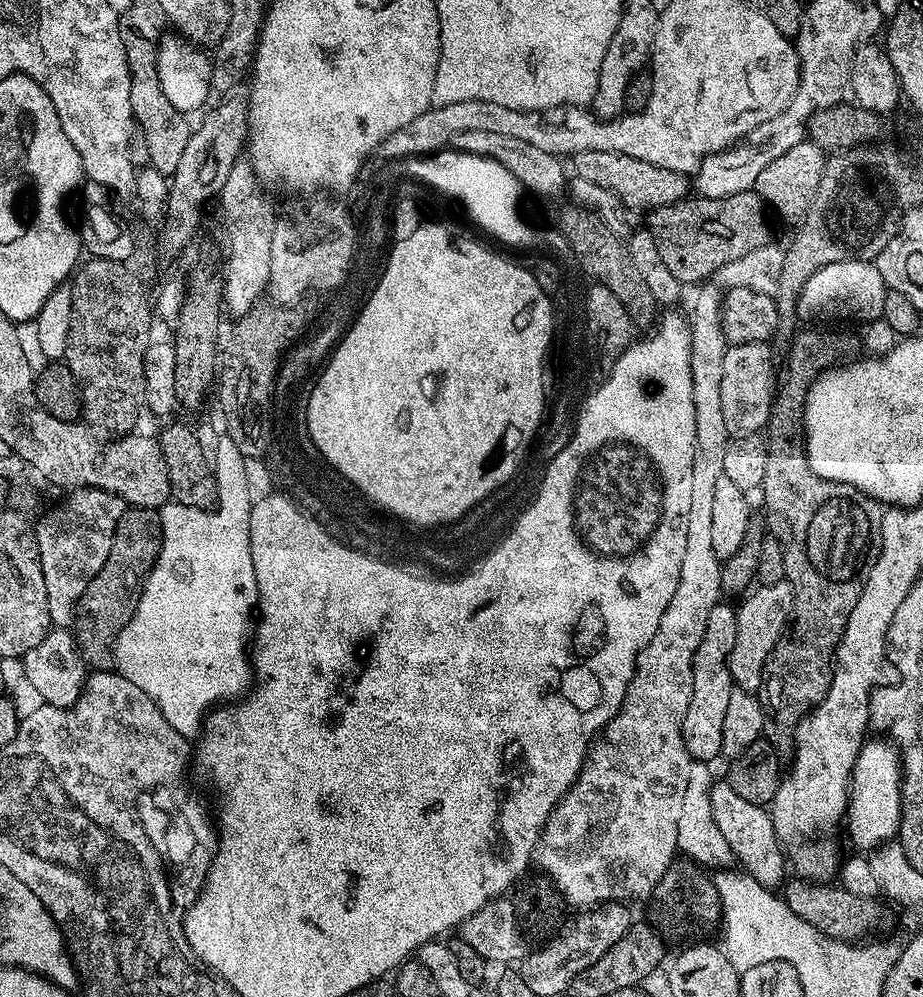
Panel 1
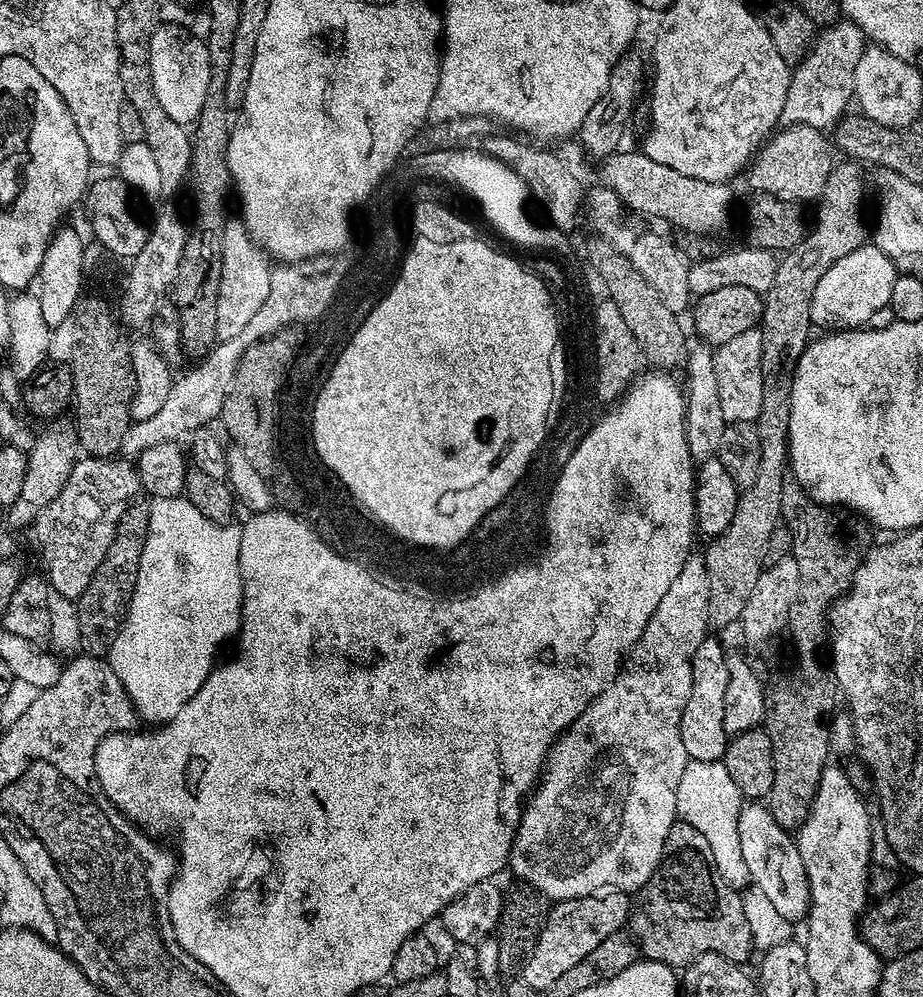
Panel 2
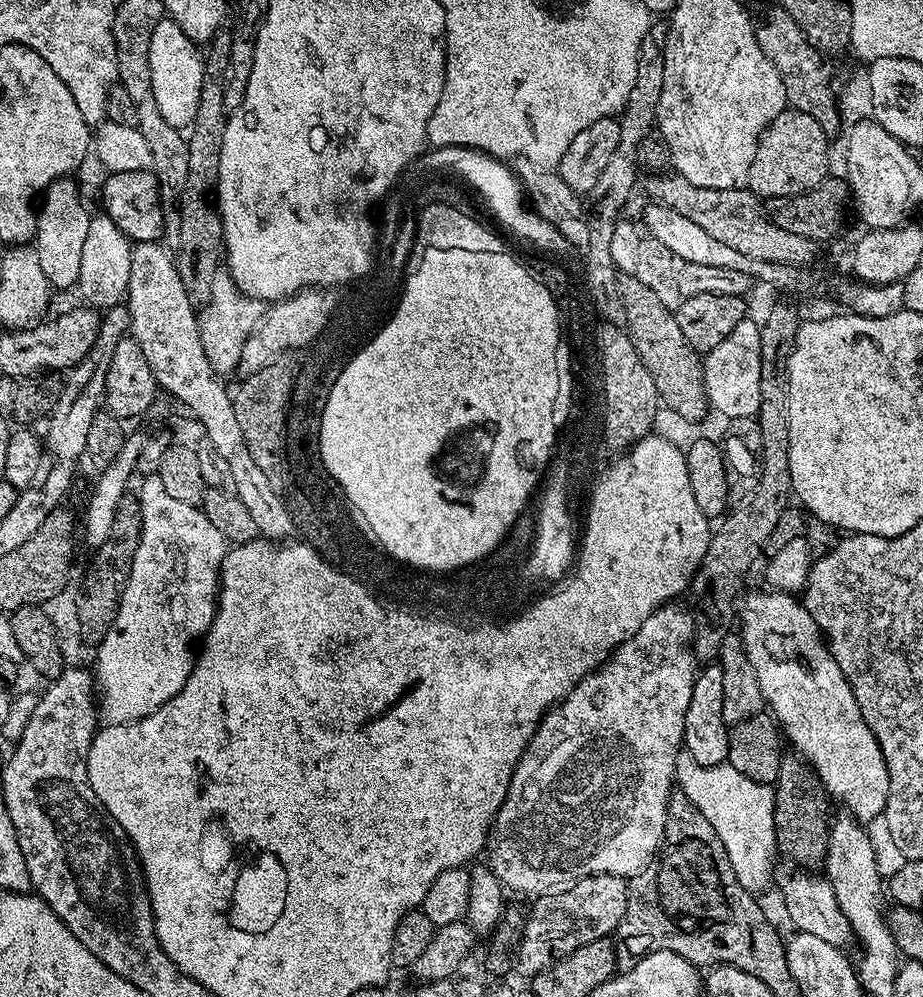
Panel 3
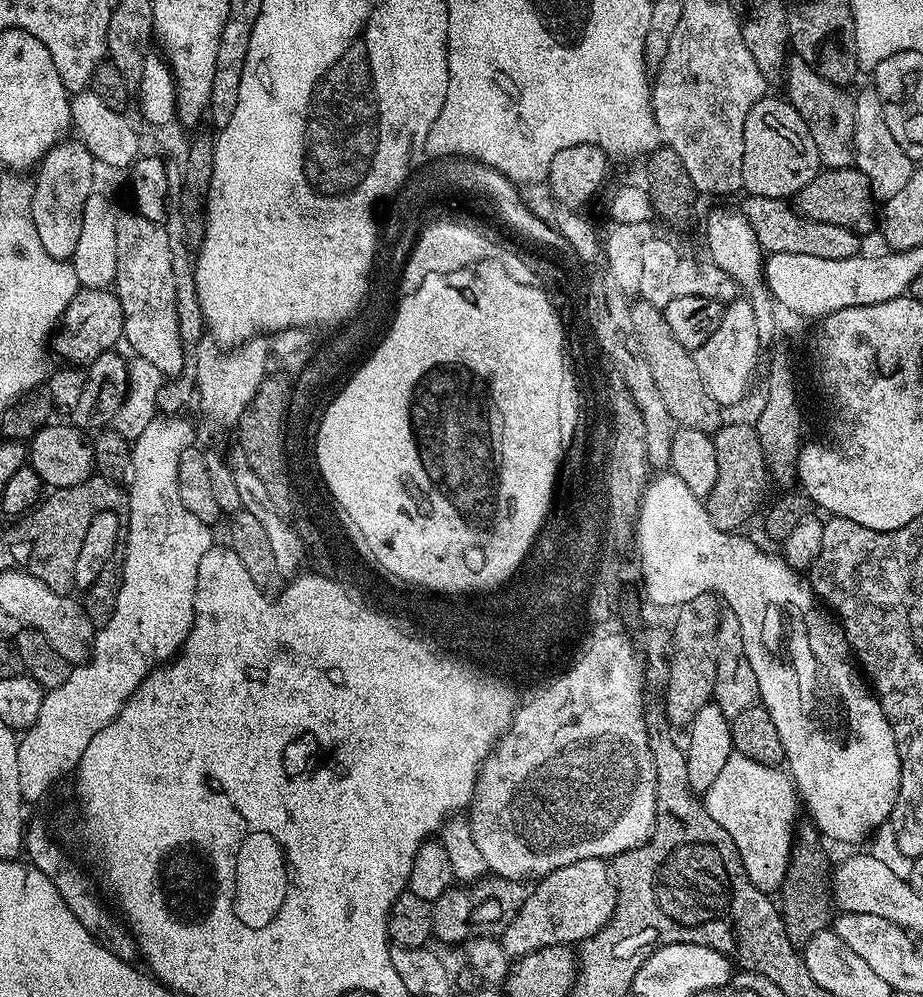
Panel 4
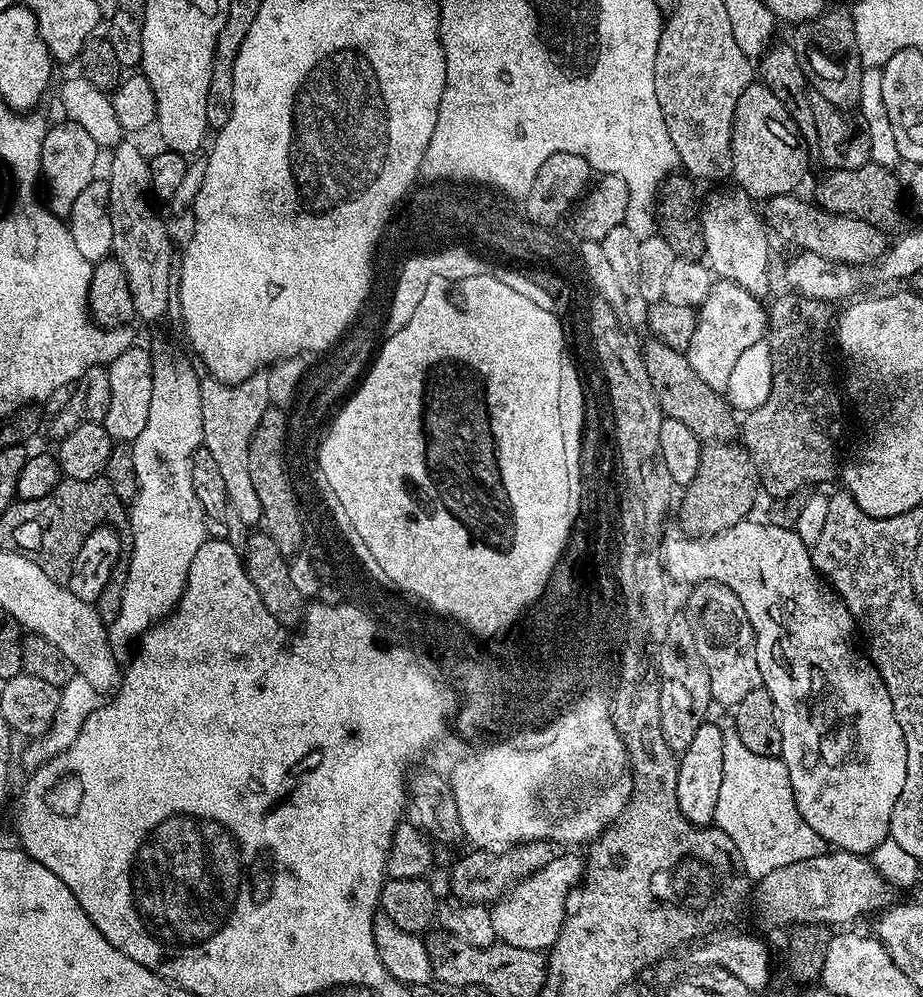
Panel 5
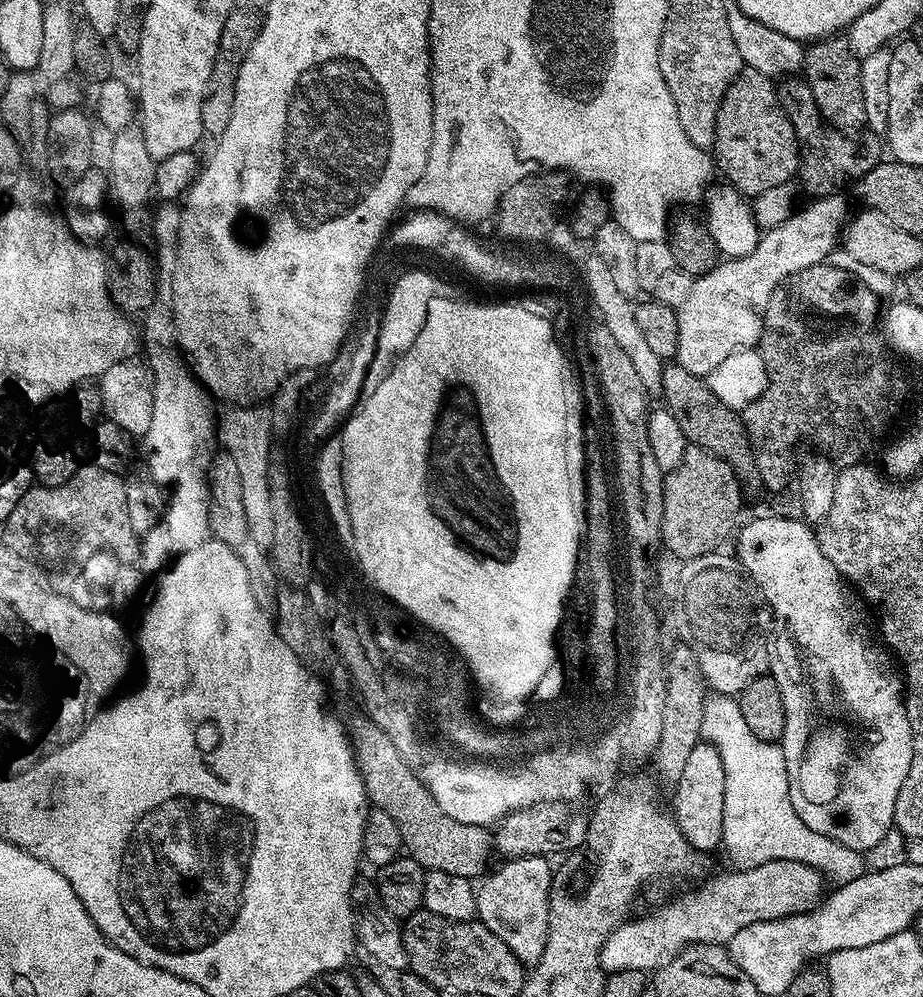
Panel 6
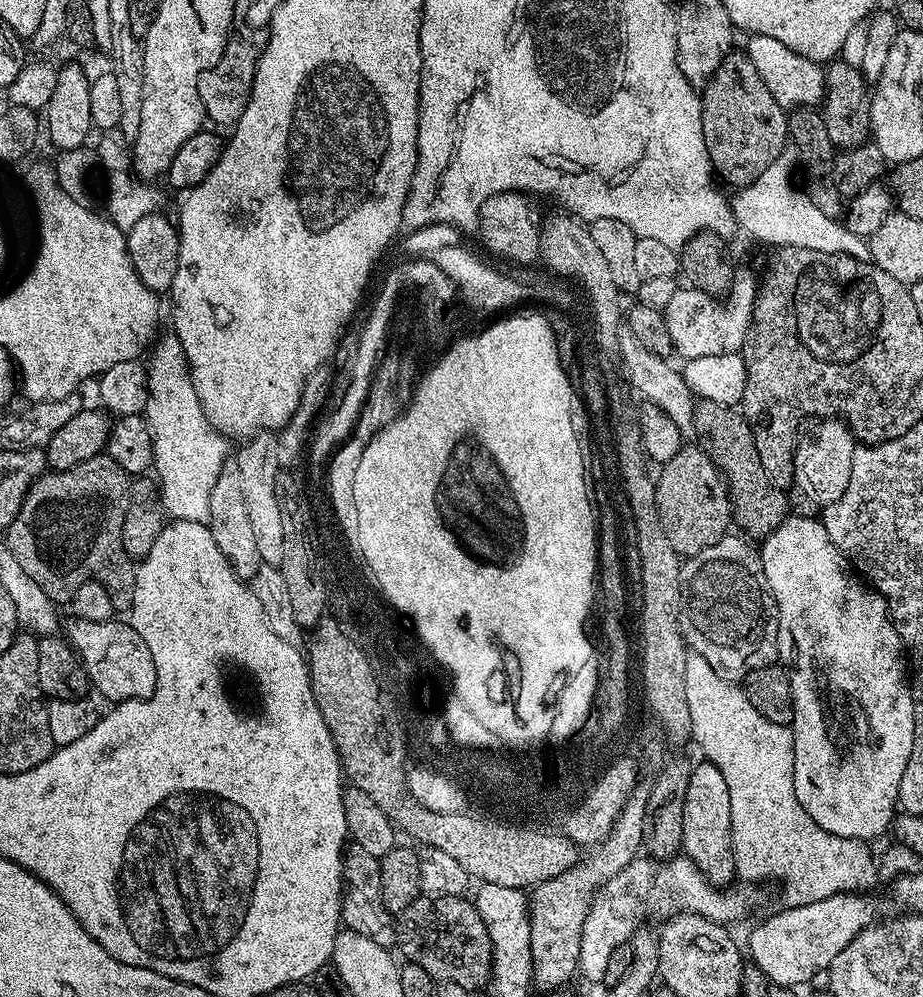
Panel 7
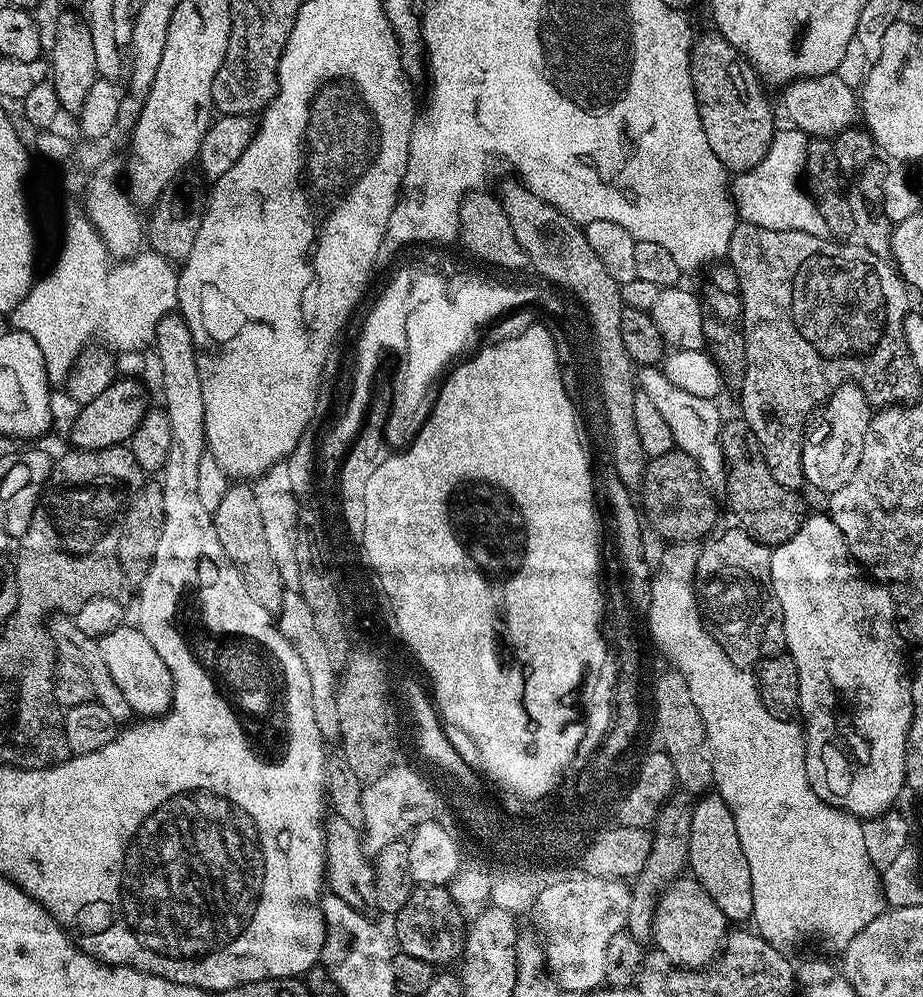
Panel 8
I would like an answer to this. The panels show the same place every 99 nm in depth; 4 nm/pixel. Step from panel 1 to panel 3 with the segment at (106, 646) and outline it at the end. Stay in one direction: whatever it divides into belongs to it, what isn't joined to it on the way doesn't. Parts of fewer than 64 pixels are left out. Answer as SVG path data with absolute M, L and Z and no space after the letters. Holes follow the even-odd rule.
M125 494L122 502L118 502L118 510L114 514L114 527L110 529L110 538L106 538L106 542L102 542L102 546L91 553L92 561L84 572L84 581L79 581L78 584L79 633L83 636L83 643L89 646L99 646L106 638L106 634L110 634L110 626L114 626L118 618L118 606L122 602L122 594L130 578L134 554L138 554L141 530L142 514L139 499L135 495Z

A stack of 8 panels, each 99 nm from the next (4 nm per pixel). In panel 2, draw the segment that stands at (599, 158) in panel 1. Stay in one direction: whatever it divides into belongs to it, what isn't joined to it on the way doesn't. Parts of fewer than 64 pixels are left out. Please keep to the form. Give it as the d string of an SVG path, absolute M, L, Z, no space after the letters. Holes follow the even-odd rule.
M617 150L611 156L603 157L600 168L599 183L605 188L614 190L618 198L626 205L629 213L640 216L653 216L656 220L669 220L676 228L685 228L688 232L720 232L728 224L732 216L732 184L725 182L702 182L702 178L690 178L686 174L678 174L670 166L662 166L662 162L654 162L642 150L624 152Z

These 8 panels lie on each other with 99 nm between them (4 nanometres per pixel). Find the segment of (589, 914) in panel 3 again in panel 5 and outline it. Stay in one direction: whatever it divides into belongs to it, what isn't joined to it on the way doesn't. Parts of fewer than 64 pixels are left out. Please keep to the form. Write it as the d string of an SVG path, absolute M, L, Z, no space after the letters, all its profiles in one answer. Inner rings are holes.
M557 854L546 866L518 881L509 892L505 892L491 905L490 911L497 937L505 944L522 946L526 950L544 952L551 949L566 919L564 903L567 902L572 887L574 892L581 883L583 874L584 860L581 857Z

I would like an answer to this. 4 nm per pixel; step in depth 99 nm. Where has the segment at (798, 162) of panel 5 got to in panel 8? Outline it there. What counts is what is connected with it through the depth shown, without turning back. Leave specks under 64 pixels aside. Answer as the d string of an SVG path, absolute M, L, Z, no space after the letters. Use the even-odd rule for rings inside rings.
M719 34L697 35L692 41L690 74L698 118L706 130L710 150L718 154L718 162L729 173L746 172L762 162L770 150L772 137L778 129L772 104L764 93L765 85L752 68L752 63ZM764 87L764 88L763 88Z

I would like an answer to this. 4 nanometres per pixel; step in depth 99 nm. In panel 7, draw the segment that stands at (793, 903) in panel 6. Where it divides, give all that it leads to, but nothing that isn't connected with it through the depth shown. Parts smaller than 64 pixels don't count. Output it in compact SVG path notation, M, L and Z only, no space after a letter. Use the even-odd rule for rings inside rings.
M683 854L674 856L660 867L658 867L657 861L651 858L632 860L622 870L618 870L618 874L614 874L600 887L599 892L592 897L588 905L586 922L582 926L582 938L580 939L579 975L581 977L584 975L588 980L603 981L604 975L607 974L607 962L610 961L611 954L619 948L625 947L631 941L637 928L645 923L644 915L647 912L652 916L660 916L659 918L671 918L681 912L697 912L702 918L713 920L715 924L732 926L735 920L750 915L756 908L756 892L752 889L755 887L736 887L711 884L698 870L698 866L694 866L694 862Z

